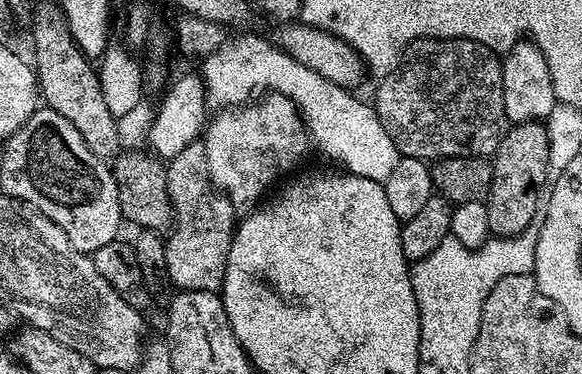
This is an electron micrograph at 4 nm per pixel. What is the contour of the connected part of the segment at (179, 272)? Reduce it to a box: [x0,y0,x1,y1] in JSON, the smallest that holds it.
[166,142,236,292]

